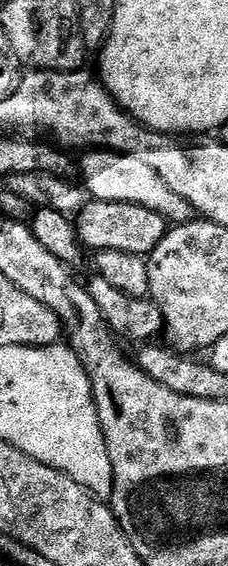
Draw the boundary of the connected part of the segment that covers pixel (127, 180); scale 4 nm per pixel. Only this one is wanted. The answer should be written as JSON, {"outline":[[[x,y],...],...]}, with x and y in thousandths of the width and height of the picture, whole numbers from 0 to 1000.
{"outline":[[[395,267],[364,277],[377,279],[360,292],[351,284],[351,320],[408,353],[456,359],[596,359],[614,366],[684,373],[693,380],[719,380],[728,390],[763,398],[807,398],[820,390],[855,389],[860,371],[825,359],[825,352],[772,345],[772,337],[754,337],[754,330],[737,330],[737,323],[719,323],[719,316],[702,316],[702,309],[684,309],[684,302],[649,295],[649,288],[596,281],[596,274]]]}

